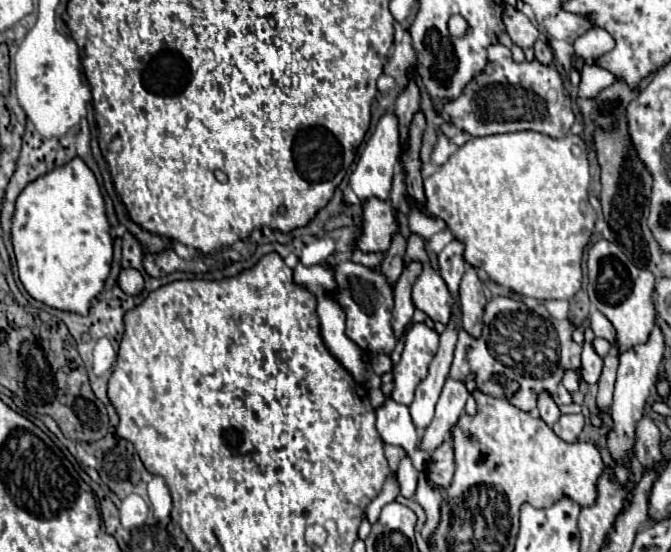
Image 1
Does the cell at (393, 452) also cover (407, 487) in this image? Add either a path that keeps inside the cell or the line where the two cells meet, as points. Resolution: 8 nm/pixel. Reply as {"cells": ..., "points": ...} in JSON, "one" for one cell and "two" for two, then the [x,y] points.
{"cells":"two","points":[[394,475],[398,472],[400,461],[407,454]]}

